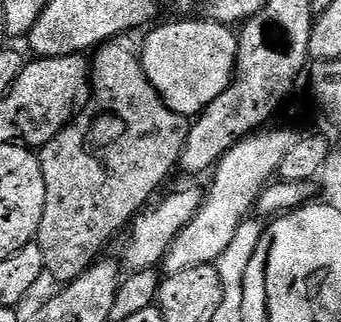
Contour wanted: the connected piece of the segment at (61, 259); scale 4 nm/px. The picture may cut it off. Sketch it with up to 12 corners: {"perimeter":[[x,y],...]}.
{"perimeter":[[89,120],[38,149],[37,243],[66,286],[176,171],[189,120],[91,156]]}

